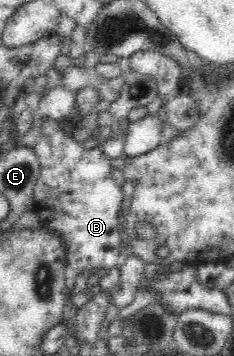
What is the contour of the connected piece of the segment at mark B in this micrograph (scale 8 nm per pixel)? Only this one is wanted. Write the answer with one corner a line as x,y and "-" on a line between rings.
46,118
42,124
40,138
33,147
40,161
41,173
34,188
32,211
40,216
43,230
49,230
63,241
68,263
76,274
91,267
108,271
112,268
120,269
132,255
130,251
126,251
120,238
123,220
120,220
119,214
123,211
124,201
121,183
115,181
110,173
114,169
111,158
104,155
100,148
82,148
81,143
62,131
64,123
56,123

